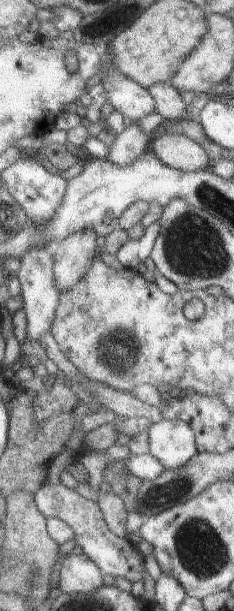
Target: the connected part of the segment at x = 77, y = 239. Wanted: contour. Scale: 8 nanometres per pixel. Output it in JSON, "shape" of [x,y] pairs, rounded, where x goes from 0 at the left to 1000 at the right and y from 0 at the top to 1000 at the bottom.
{"shape":[[[376,375],[222,403],[261,476],[312,473],[380,450],[432,416],[423,386],[402,375]]]}

